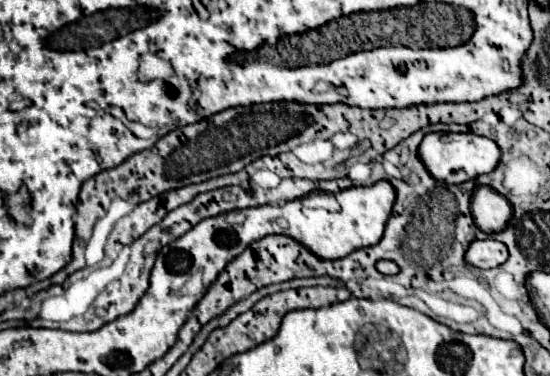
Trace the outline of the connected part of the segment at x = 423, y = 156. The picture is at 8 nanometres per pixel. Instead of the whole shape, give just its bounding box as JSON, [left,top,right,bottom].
[418,133,500,185]

